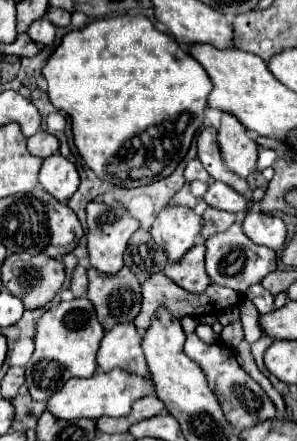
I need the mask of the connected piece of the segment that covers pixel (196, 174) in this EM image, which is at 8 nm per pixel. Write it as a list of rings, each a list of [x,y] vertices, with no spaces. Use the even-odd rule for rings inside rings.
[[[194,159],[194,161],[188,163],[184,177],[186,177],[188,183],[192,183],[192,181],[208,181],[208,179],[210,179],[208,171],[202,167],[202,163],[200,163],[198,159]]]

